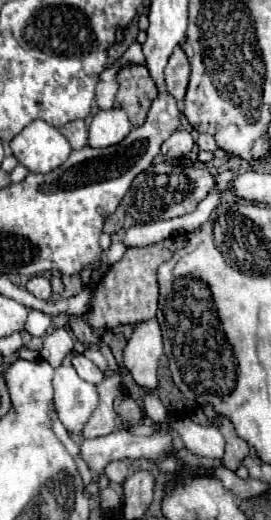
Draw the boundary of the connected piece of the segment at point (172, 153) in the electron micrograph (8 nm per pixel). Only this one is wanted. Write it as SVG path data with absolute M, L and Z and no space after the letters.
M177 130L169 136L169 140L163 142L161 146L161 154L167 158L181 158L185 154L191 152L193 148L193 136L187 130Z

